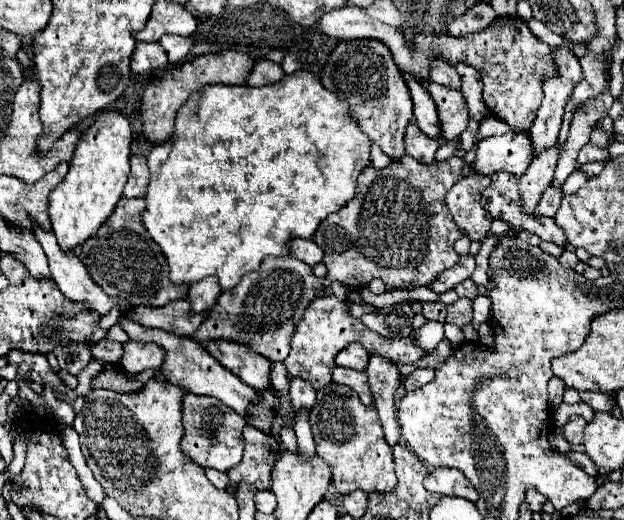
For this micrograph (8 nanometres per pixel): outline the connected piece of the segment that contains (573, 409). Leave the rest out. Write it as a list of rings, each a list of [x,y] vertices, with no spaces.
[[[564,402],[554,412],[554,424],[556,424],[556,428],[562,428],[570,416],[584,416],[590,422],[590,418],[594,416],[594,410],[588,408],[588,406],[584,406],[582,402],[580,404],[566,404]]]

